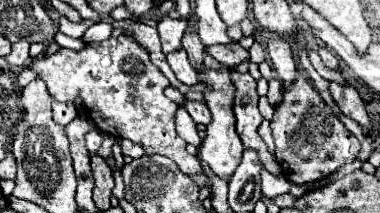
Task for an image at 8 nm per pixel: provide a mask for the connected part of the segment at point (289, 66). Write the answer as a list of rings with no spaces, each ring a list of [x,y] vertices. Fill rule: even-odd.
[[[274,38],[268,42],[266,48],[280,82],[284,86],[292,84],[292,80],[296,78],[296,62],[294,62],[294,52],[290,42],[286,38]]]

